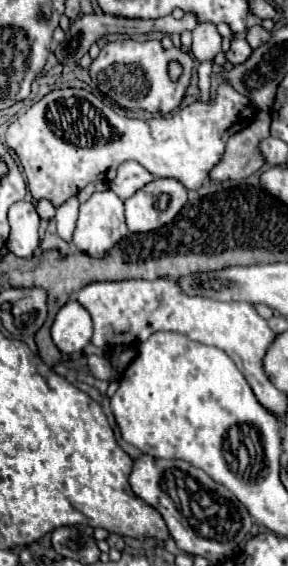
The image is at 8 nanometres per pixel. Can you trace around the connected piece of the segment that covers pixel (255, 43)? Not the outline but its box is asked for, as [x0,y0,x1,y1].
[247,25,271,49]

